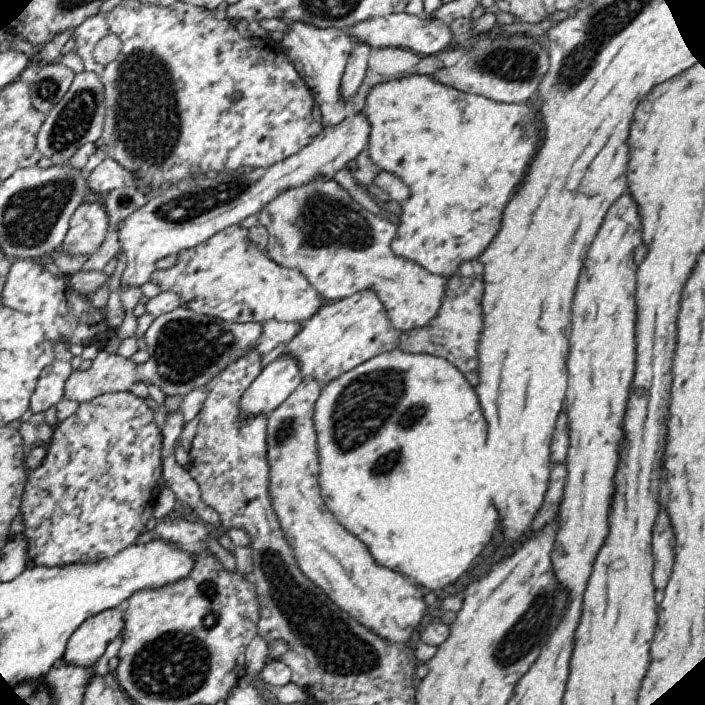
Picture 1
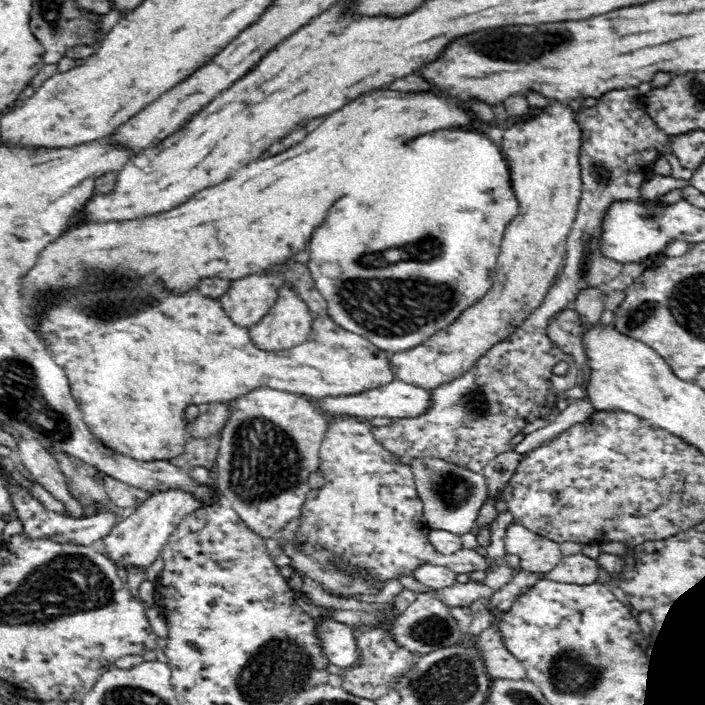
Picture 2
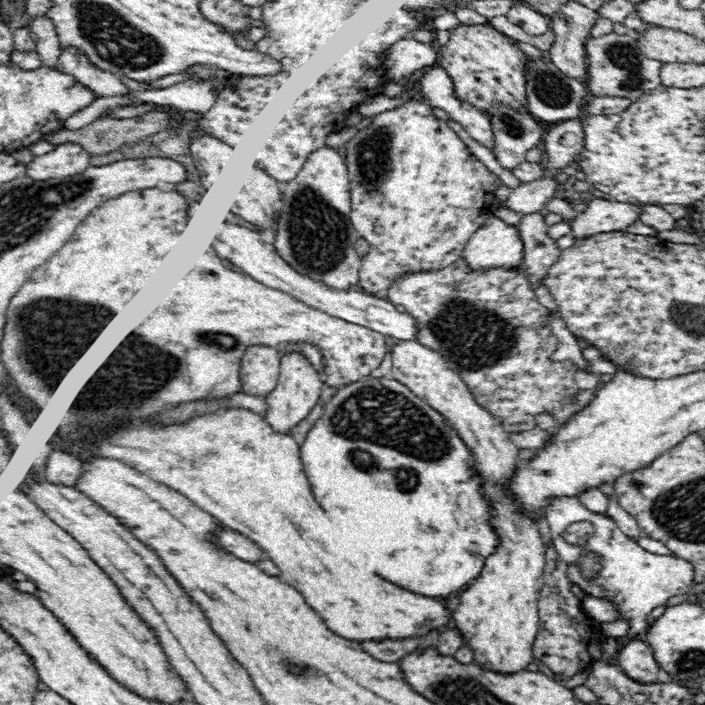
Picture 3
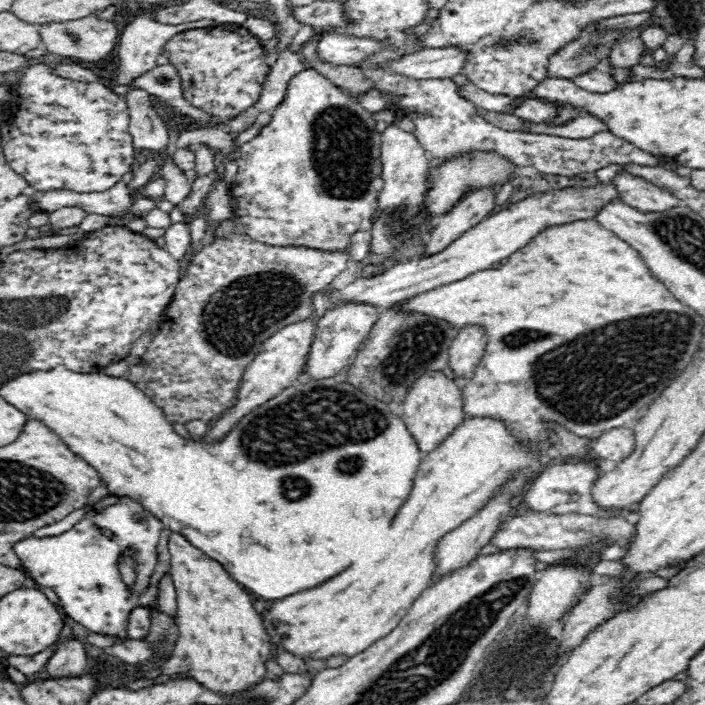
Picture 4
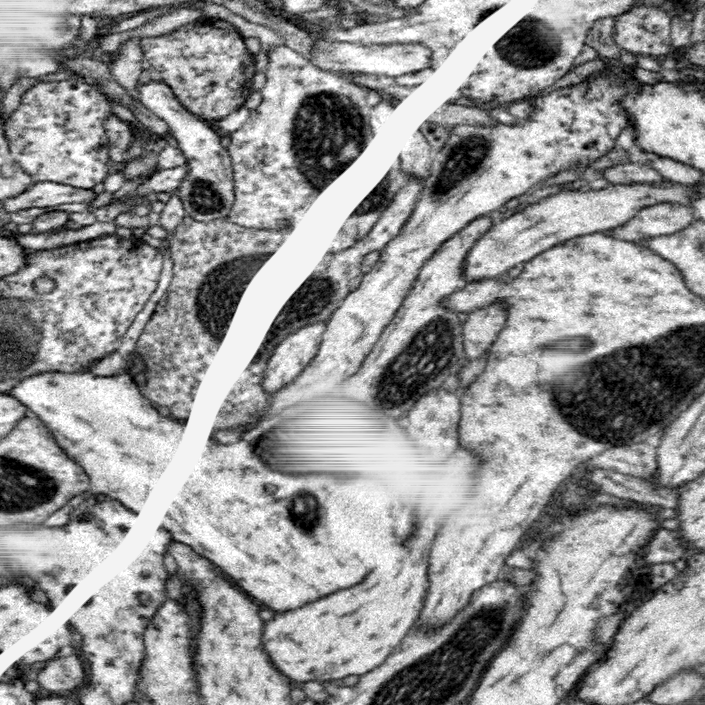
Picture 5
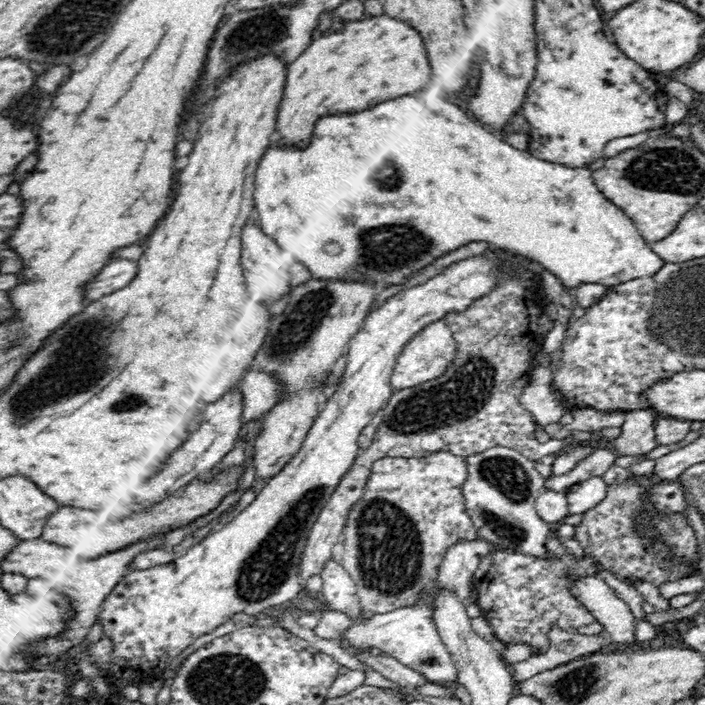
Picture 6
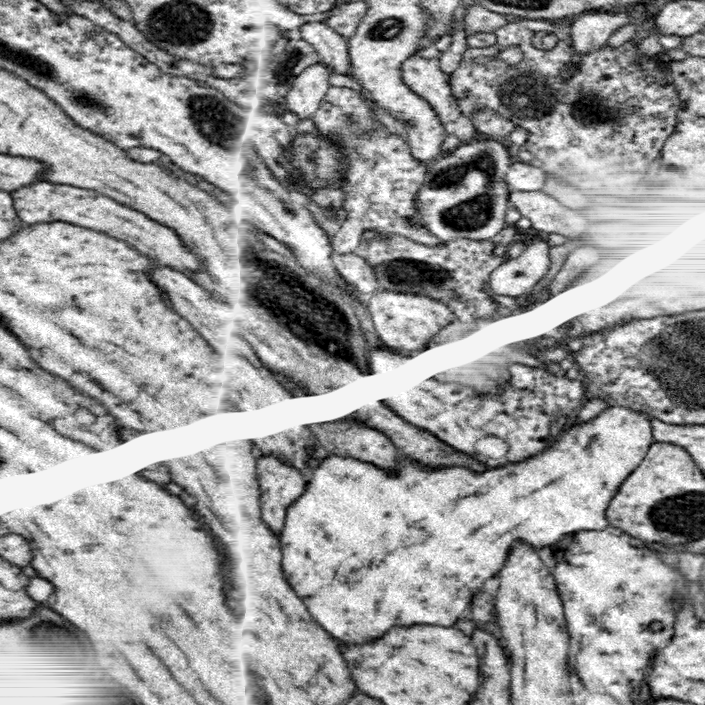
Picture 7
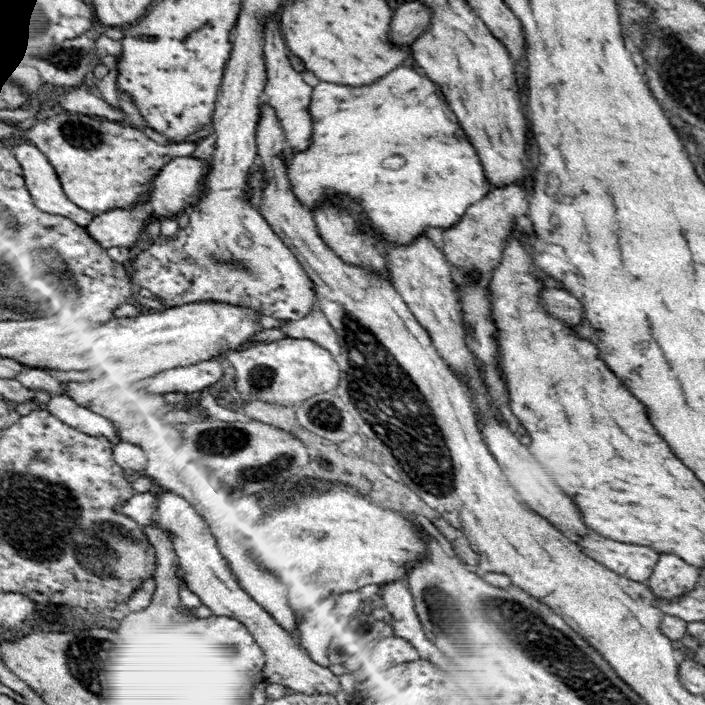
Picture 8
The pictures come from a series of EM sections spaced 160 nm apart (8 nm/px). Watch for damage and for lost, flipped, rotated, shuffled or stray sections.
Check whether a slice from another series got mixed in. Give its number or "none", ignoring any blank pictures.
none

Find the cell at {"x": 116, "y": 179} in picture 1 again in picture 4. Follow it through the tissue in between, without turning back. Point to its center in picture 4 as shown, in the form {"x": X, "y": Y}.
{"x": 334, "y": 49}

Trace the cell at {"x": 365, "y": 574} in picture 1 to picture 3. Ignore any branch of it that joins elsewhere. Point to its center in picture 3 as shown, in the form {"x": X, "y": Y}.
{"x": 496, "y": 621}

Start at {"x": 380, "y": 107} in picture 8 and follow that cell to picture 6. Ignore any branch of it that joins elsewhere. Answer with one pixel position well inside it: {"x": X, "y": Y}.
{"x": 392, "y": 183}

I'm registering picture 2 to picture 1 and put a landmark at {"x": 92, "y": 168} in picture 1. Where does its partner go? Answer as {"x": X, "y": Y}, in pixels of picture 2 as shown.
{"x": 358, "y": 672}

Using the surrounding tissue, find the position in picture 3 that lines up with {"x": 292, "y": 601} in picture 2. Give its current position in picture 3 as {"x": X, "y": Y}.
{"x": 373, "y": 97}

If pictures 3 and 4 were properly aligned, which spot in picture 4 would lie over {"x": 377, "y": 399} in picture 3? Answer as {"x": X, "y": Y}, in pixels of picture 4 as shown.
{"x": 329, "y": 394}

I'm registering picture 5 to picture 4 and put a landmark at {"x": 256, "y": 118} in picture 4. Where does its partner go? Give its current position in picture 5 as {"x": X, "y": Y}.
{"x": 246, "y": 110}

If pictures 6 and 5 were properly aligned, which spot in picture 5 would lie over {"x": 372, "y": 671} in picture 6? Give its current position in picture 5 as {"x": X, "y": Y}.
{"x": 362, "y": 21}

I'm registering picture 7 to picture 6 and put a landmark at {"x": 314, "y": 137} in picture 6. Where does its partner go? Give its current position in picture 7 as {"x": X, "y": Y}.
{"x": 347, "y": 593}

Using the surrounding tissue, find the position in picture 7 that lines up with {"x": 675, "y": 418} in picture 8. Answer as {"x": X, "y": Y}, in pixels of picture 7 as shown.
{"x": 23, "y": 365}

